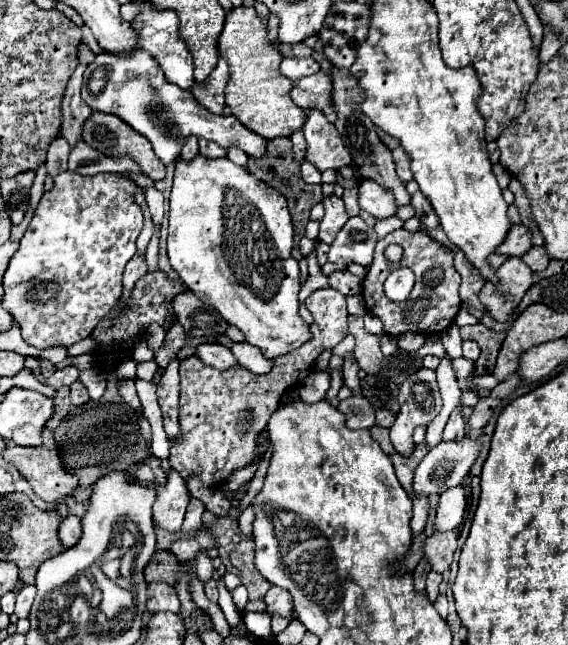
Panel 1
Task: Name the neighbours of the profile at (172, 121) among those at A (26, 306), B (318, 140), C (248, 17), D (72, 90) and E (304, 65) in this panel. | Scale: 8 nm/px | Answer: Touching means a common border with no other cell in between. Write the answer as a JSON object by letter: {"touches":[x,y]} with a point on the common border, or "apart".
{"A":"apart","B":"apart","C":{"touches":[247,127]},"D":{"touches":[80,91]},"E":"apart"}

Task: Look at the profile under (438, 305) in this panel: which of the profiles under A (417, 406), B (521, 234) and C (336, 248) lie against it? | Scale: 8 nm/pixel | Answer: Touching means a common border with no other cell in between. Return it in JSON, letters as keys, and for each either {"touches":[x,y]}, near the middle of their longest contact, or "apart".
{"A":"apart","B":"apart","C":{"touches":[373,253]}}

